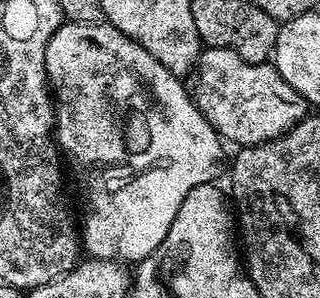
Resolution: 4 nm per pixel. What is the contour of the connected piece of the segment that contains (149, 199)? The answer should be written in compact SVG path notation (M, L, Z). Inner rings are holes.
M106 23L103 29L86 33L86 49L90 49L90 53L86 53L90 55L88 67L94 67L92 49L100 49L96 39L102 39L102 47L112 49L112 65L118 65L118 71L112 71L114 99L62 99L57 102L56 142L61 154L78 166L86 186L90 212L86 215L86 224L83 222L80 227L80 243L85 254L91 259L141 261L164 241L172 221L176 221L176 213L180 213L180 205L184 205L184 197L188 197L196 185L214 183L221 171L223 174L222 158L226 151L222 148L223 140L202 115L191 92L182 91L183 82L179 76L164 69L143 46L122 35L114 26Z

